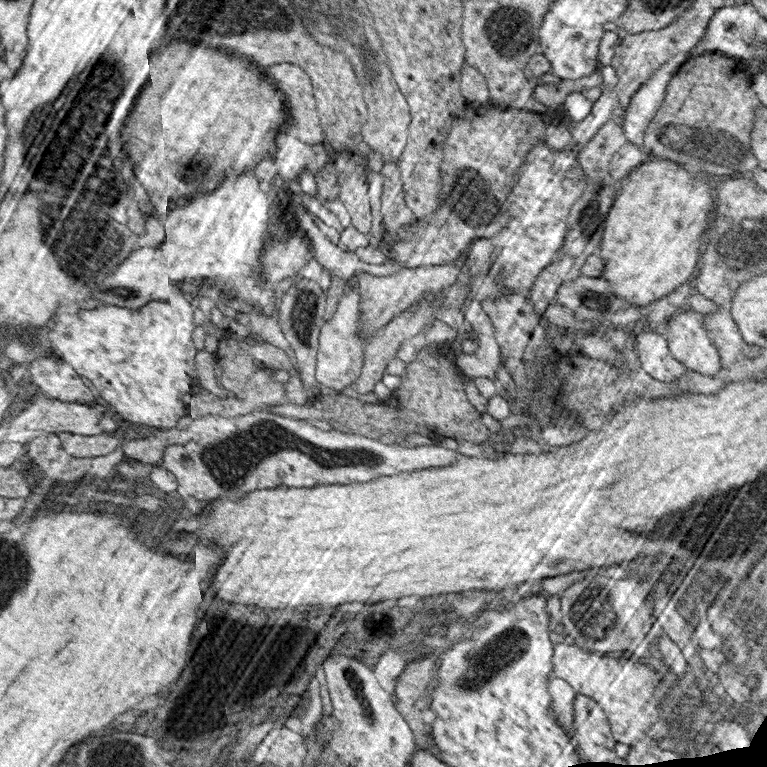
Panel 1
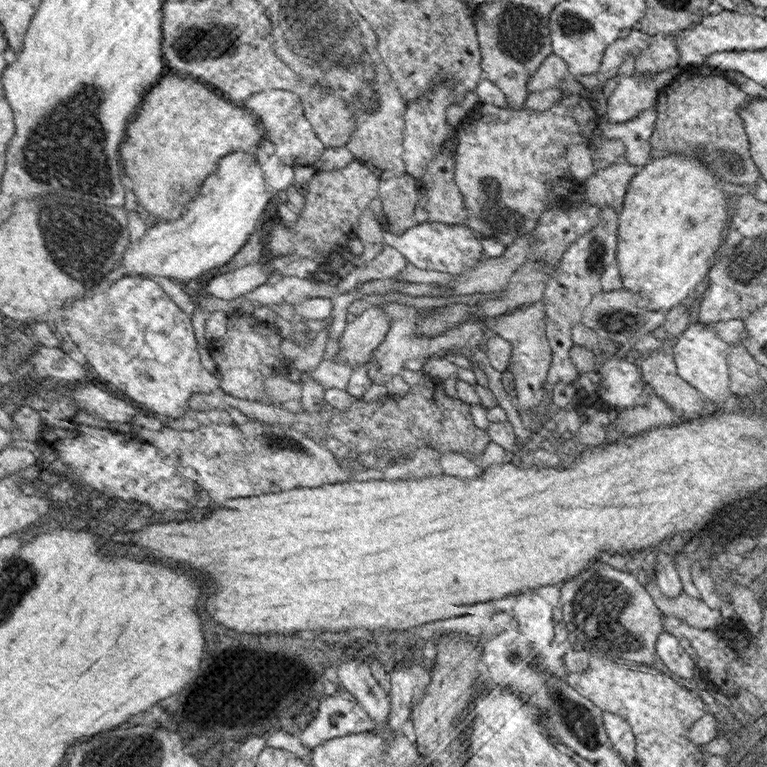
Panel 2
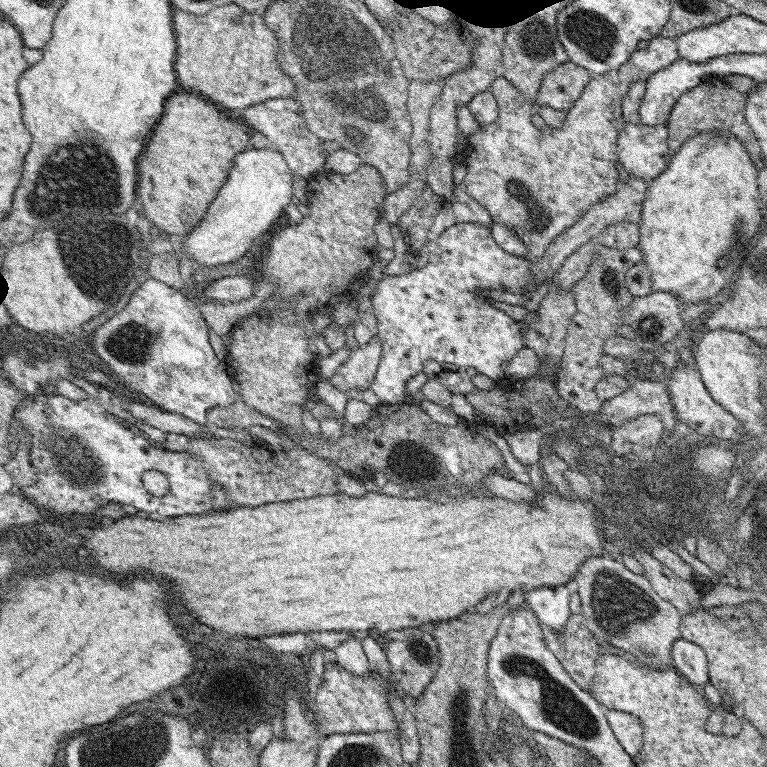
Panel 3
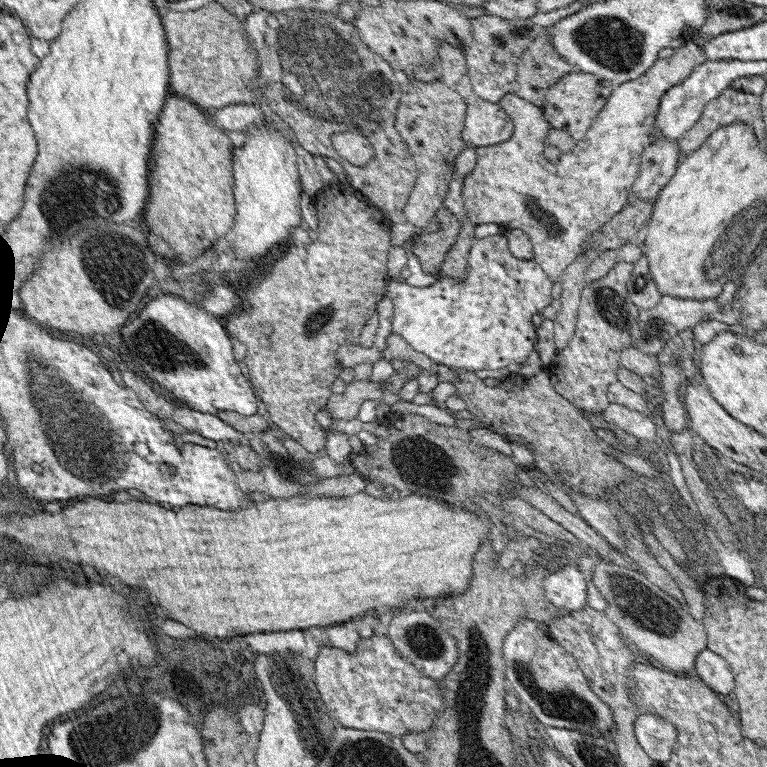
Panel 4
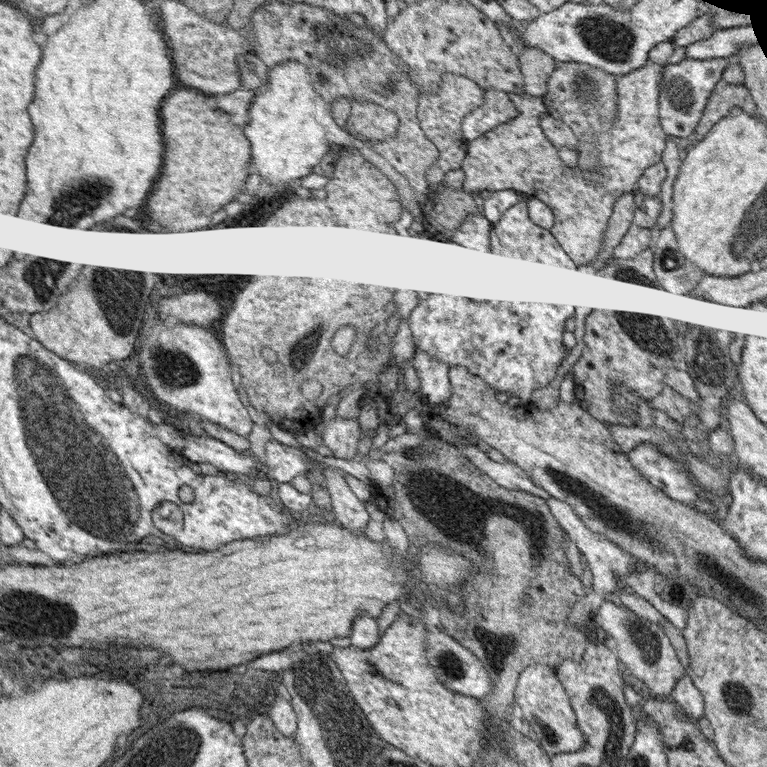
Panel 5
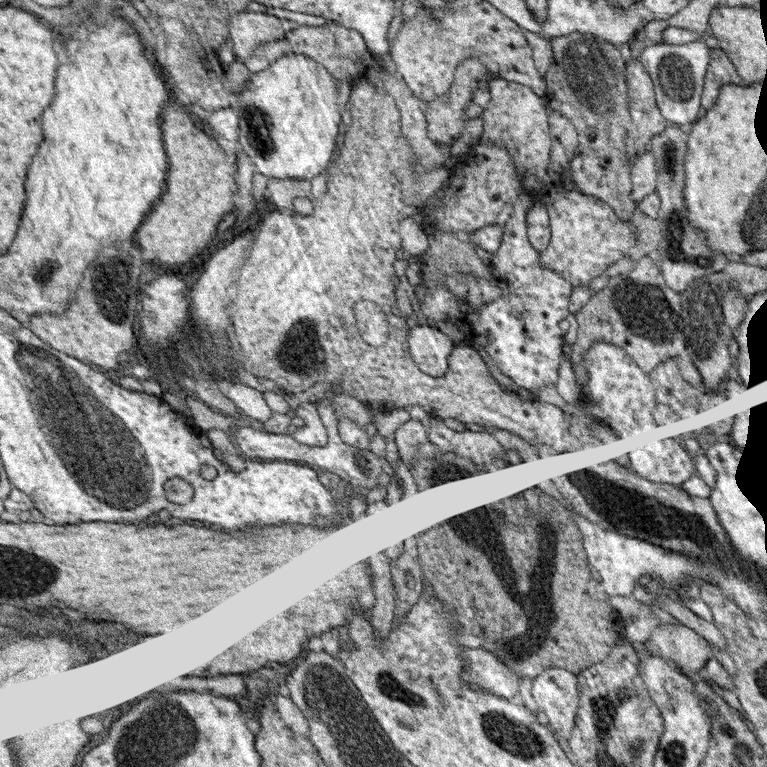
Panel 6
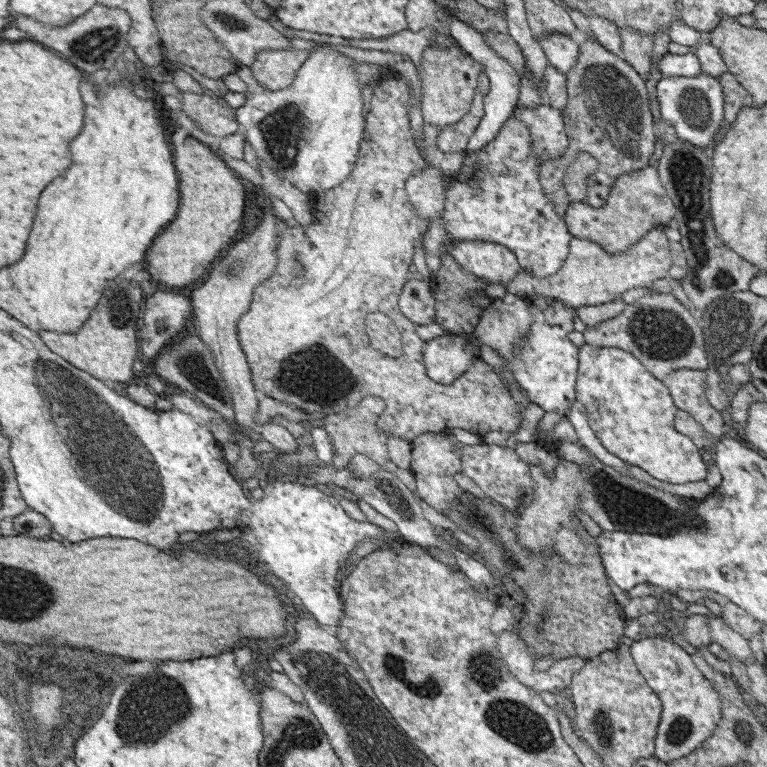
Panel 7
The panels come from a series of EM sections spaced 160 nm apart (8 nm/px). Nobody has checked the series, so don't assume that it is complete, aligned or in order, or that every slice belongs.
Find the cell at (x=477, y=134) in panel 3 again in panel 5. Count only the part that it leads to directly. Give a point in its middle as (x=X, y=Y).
(x=517, y=159)

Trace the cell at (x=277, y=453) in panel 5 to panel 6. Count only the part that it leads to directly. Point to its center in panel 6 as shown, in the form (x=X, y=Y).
(x=313, y=434)

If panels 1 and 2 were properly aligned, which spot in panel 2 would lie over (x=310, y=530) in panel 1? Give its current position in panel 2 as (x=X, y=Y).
(x=302, y=532)

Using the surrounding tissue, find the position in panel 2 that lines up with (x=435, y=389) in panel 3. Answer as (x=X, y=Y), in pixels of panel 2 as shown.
(x=427, y=386)

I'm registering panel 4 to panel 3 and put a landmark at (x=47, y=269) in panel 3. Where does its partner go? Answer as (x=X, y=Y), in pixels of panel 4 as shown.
(x=57, y=262)

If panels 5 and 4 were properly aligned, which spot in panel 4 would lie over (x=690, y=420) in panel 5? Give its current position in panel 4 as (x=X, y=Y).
(x=669, y=410)

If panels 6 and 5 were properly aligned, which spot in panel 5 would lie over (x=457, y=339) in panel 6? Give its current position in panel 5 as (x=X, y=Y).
(x=468, y=356)

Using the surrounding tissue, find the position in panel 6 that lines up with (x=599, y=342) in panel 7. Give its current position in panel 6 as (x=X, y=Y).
(x=594, y=331)

